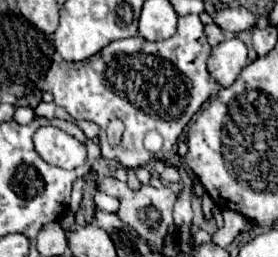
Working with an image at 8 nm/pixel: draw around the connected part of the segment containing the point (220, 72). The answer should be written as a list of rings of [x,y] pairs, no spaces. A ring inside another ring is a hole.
[[[238,37],[222,41],[218,47],[212,49],[208,57],[208,71],[222,87],[230,87],[246,65],[248,51]]]

